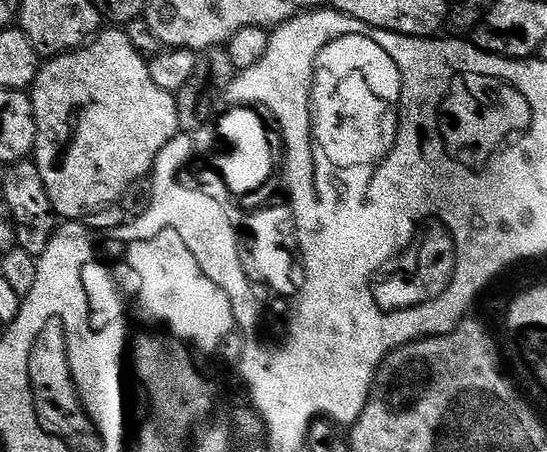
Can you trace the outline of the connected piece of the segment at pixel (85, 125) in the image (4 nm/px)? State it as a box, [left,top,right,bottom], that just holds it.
[29,30,181,219]

